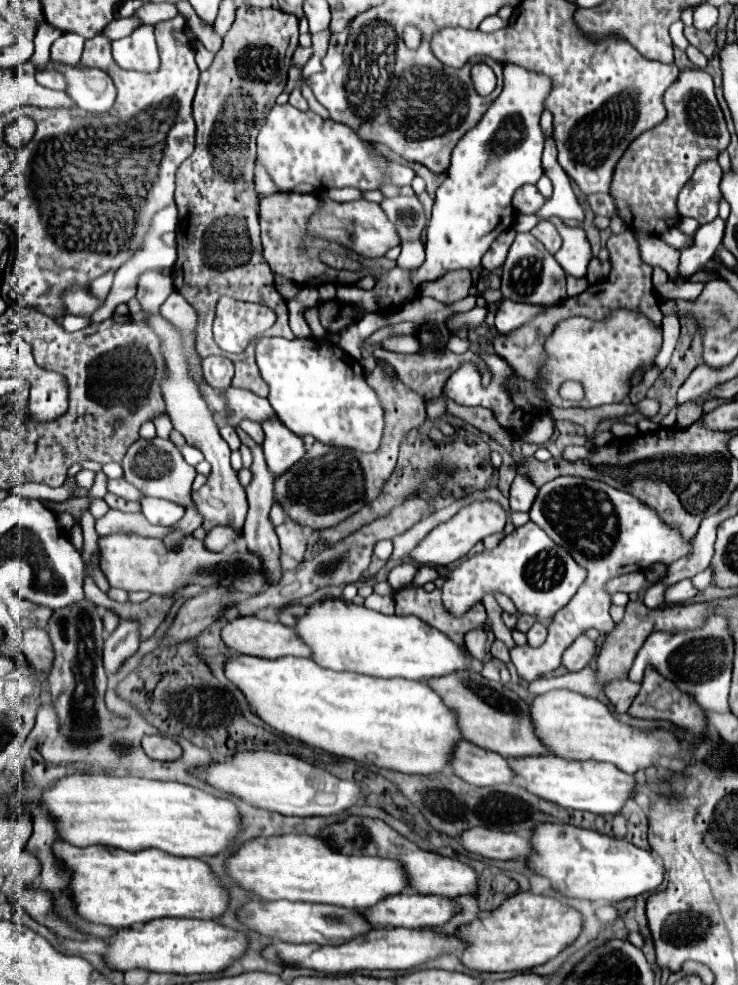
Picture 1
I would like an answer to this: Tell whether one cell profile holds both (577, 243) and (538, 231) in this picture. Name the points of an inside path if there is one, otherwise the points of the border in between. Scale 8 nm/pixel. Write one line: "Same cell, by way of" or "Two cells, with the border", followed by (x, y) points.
Two cells, with the border (546, 220), (547, 222), (553, 223), (556, 226), (558, 233), (562, 236), (563, 243), (561, 249), (554, 255)

